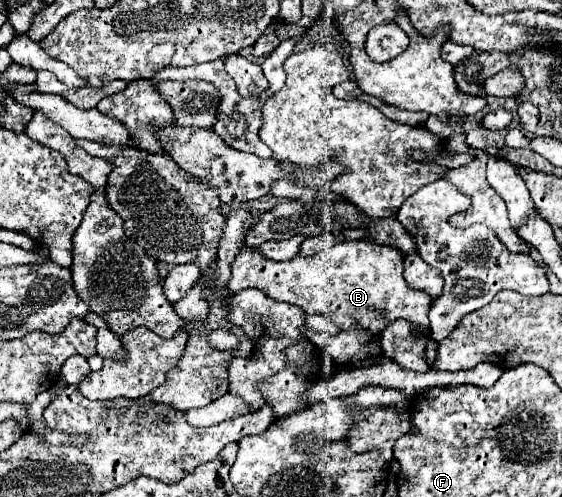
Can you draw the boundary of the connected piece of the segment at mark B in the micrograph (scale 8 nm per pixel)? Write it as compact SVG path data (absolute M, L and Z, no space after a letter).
M336 242L330 250L314 256L294 256L286 262L264 258L258 248L244 248L232 262L232 278L228 280L230 294L238 290L258 288L266 296L300 306L310 314L324 314L332 322L346 320L344 330L362 326L378 336L392 318L406 318L416 328L428 330L430 296L420 290L410 290L404 276L404 256L392 246L374 242Z

